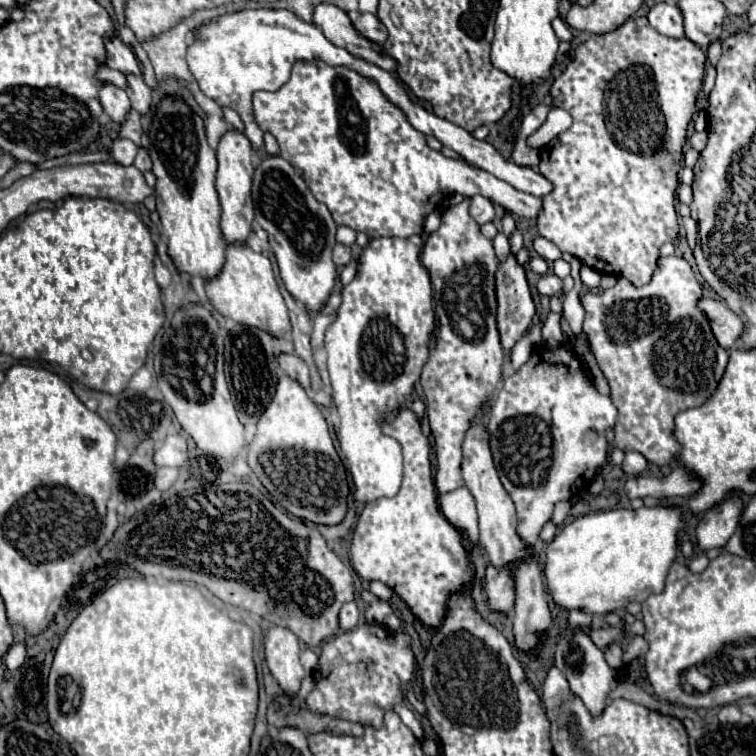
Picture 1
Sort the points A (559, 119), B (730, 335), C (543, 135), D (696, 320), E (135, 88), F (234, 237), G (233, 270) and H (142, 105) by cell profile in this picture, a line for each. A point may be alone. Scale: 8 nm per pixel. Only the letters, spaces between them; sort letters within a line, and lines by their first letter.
A C
B
D
E H
F
G

